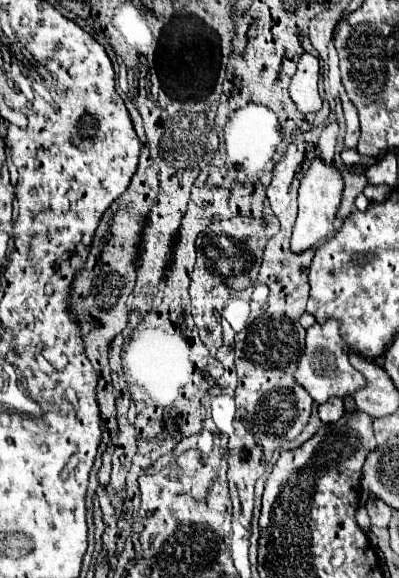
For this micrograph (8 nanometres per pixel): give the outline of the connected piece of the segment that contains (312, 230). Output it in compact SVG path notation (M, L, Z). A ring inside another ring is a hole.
M322 160L312 162L308 174L302 178L298 188L298 218L290 242L290 250L294 250L294 254L302 254L304 250L316 246L320 240L326 240L328 234L334 232L334 220L342 198L342 188L344 182L334 164L324 164Z

